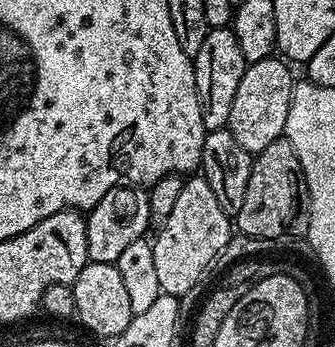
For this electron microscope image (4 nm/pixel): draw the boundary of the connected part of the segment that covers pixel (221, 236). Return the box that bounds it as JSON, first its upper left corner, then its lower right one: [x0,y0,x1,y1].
[153,174,232,298]

